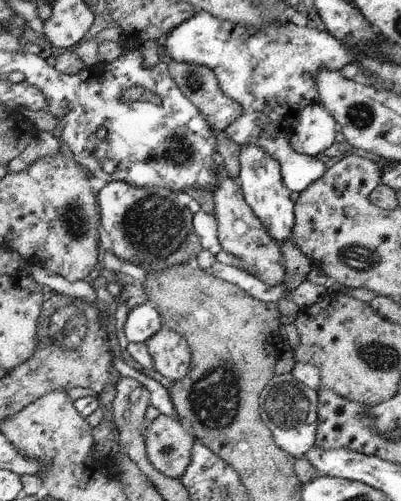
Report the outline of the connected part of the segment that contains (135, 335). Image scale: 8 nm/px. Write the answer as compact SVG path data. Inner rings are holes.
M145 301L135 305L127 316L124 331L129 343L146 343L163 326L162 317L154 306Z

